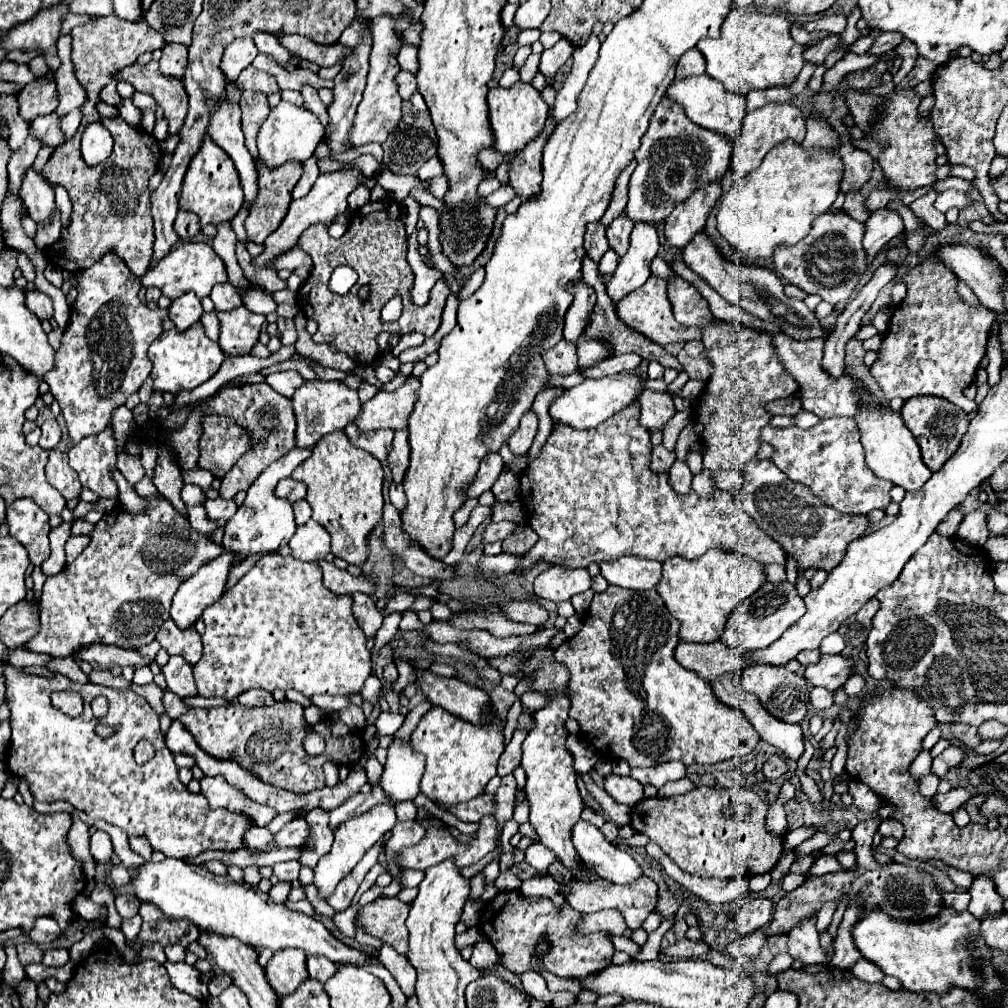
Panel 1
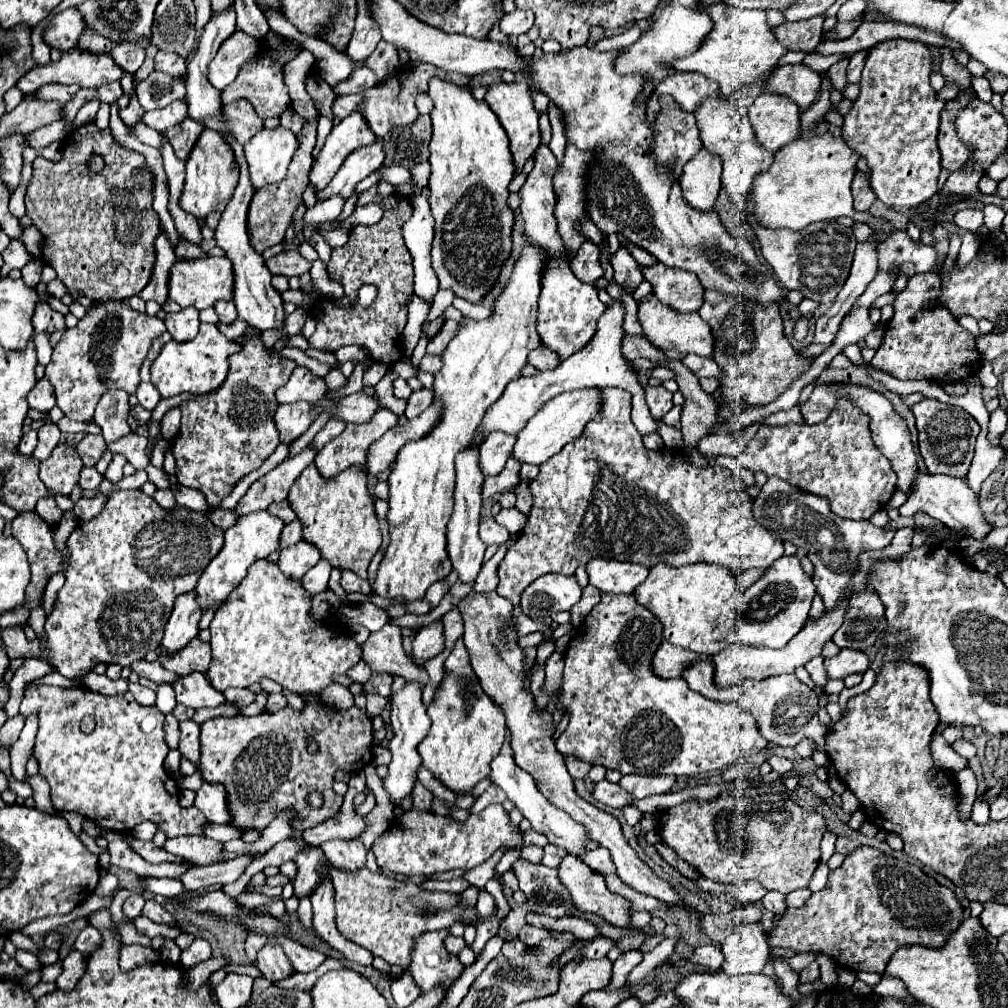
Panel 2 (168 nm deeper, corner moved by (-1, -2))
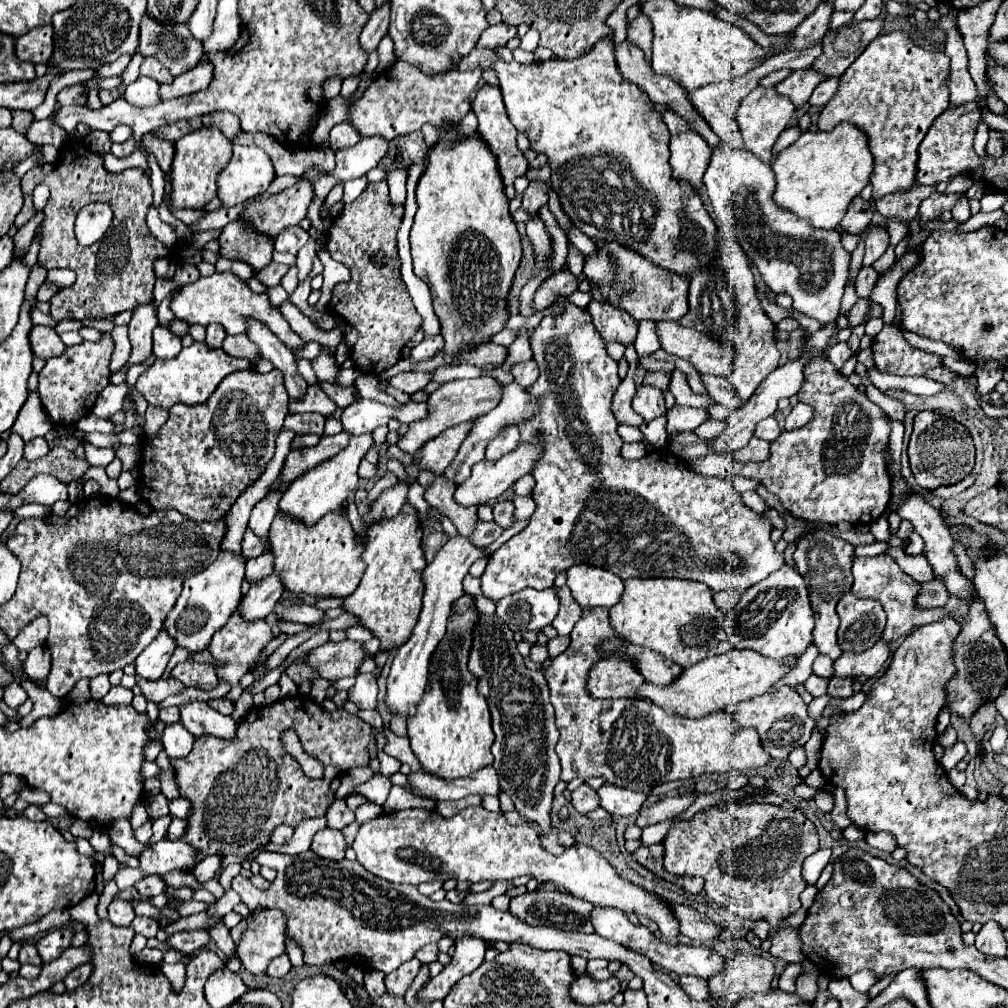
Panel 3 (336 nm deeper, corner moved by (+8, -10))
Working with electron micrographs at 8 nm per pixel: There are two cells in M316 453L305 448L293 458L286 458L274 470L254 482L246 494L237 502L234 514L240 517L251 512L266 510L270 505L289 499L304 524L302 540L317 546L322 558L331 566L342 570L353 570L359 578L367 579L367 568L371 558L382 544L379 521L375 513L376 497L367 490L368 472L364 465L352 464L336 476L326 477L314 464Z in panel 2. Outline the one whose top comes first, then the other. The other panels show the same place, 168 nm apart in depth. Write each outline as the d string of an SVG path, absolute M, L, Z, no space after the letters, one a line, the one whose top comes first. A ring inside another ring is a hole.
M305 448L293 458L286 458L274 470L254 482L246 494L237 502L234 514L240 517L251 512L266 510L270 505L288 499L293 483L301 472L314 463L316 453Z
M310 464L292 484L288 499L304 524L302 540L317 546L322 558L331 566L342 570L353 570L359 578L367 579L367 568L371 558L382 544L379 521L375 513L376 497L367 490L368 472L364 465L352 464L336 476L326 477Z

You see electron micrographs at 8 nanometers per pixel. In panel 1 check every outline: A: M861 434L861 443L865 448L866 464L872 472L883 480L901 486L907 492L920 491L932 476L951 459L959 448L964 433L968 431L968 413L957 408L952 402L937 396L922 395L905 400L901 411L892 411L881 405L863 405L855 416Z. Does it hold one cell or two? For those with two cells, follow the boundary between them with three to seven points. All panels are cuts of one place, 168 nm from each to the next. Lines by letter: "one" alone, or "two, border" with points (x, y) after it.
A: two, border (899, 411), (901, 419), (918, 444), (923, 463), (932, 472)

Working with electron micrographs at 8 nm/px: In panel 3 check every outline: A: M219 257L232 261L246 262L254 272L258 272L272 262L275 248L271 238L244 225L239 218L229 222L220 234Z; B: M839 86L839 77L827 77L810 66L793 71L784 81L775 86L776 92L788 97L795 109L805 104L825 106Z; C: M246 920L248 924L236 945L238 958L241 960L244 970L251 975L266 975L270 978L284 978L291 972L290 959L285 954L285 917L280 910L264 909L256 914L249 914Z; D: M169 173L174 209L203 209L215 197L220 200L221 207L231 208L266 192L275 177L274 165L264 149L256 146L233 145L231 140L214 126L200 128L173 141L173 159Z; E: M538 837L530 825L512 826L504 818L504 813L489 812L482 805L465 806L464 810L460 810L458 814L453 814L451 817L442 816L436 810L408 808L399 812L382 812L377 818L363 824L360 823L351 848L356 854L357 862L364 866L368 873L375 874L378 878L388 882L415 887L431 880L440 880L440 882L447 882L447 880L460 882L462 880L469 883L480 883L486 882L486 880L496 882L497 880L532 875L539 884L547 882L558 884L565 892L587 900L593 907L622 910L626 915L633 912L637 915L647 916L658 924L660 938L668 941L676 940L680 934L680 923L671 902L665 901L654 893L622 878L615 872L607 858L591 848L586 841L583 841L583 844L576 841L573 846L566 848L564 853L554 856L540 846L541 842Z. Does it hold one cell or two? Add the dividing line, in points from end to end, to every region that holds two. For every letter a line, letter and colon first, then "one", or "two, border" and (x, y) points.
A: one
B: two, border (827, 79), (824, 79), (811, 92), (807, 102)
C: two, border (284, 954), (282, 953), (274, 957), (265, 967), (265, 973)
D: two, border (233, 145), (231, 158), (216, 176), (217, 196)
E: one

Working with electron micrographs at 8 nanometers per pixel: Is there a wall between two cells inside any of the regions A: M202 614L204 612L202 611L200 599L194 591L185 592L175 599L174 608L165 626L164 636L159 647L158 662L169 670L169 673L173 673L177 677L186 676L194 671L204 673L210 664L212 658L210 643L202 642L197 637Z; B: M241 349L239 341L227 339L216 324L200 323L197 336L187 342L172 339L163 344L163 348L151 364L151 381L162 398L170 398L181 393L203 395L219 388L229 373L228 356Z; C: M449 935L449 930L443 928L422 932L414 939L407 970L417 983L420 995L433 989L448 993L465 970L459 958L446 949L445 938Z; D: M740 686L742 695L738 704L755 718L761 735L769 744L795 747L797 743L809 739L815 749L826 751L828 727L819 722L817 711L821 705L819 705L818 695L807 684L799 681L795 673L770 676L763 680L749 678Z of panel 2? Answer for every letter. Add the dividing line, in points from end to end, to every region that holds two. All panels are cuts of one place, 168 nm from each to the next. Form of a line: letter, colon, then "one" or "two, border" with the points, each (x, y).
A: two, border (196, 637), (193, 637), (183, 647), (171, 653), (159, 652)
B: one
C: one
D: one

